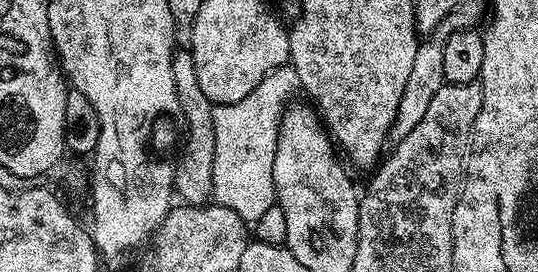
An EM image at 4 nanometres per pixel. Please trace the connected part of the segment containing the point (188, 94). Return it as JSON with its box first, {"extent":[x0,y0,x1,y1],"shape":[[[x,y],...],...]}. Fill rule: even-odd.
{"extent":[173,49,213,205],"shape":[[[176,49],[173,56],[173,84],[177,88],[177,100],[182,106],[184,125],[190,126],[191,138],[186,142],[183,152],[174,163],[174,191],[181,196],[180,201],[186,205],[206,205],[212,192],[213,166],[213,103],[201,92],[201,84],[197,84],[197,68],[193,64],[190,49]]]}

